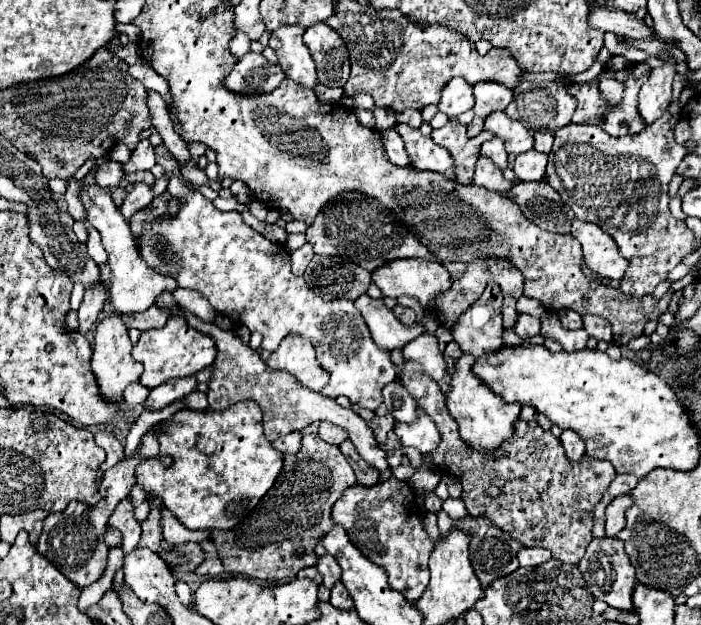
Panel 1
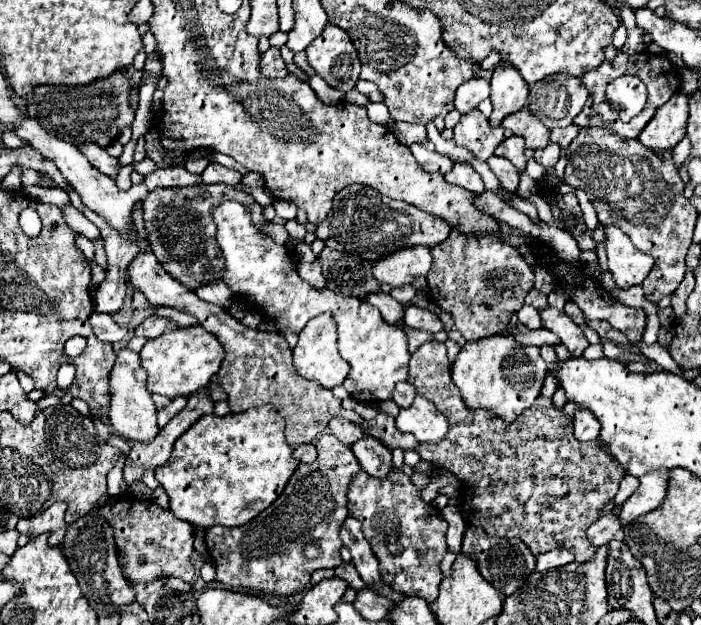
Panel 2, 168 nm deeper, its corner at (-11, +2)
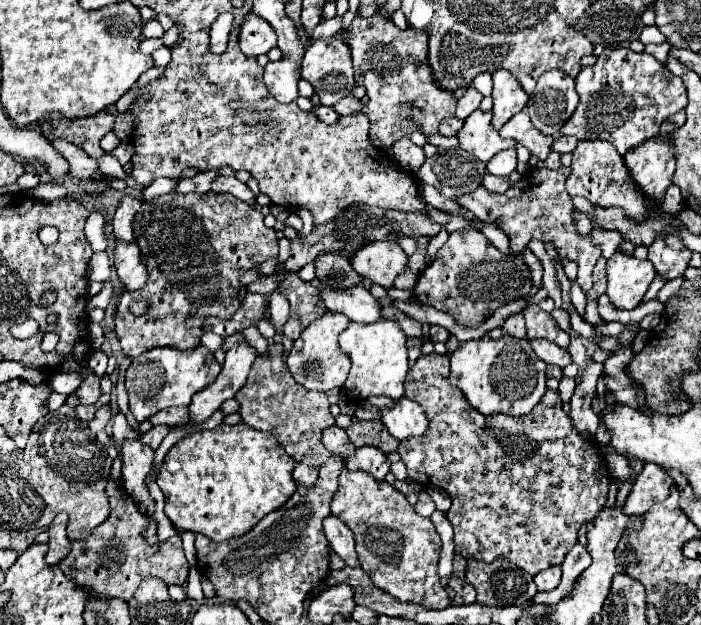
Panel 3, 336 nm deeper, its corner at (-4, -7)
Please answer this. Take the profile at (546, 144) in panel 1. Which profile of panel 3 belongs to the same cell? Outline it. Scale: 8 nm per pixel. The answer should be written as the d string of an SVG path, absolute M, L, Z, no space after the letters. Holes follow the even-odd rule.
M559 136L555 142L553 142L553 150L563 154L563 152L573 152L577 146L577 138L573 136Z

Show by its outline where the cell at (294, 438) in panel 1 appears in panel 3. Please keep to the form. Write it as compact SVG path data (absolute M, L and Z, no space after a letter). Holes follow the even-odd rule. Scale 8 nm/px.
M297 464L295 470L293 470L293 478L301 484L313 484L317 480L317 468L313 466L307 466L307 464Z

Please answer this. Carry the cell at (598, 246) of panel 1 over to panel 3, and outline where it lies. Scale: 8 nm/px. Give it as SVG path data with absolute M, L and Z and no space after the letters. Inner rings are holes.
M615 250L607 260L607 296L617 308L631 310L639 306L653 278L655 268L649 260L627 256L621 250Z

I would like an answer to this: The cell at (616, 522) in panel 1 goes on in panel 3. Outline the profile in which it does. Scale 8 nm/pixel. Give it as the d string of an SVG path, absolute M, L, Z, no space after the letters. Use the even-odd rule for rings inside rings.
M645 464L637 474L631 494L625 500L623 512L629 516L641 516L651 506L663 502L669 496L669 488L673 486L673 478L657 464Z

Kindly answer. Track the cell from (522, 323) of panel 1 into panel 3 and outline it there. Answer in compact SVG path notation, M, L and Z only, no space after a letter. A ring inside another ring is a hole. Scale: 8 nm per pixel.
M511 314L503 326L503 330L509 334L509 336L515 336L515 338L525 338L527 332L525 332L525 320L521 314Z

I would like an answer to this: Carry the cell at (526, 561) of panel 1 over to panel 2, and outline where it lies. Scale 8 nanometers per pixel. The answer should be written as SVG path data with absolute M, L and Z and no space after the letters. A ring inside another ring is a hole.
M554 549L554 551L548 551L544 555L538 555L536 557L536 571L542 573L542 571L550 571L550 569L556 569L556 567L562 567L562 565L568 565L574 561L574 555L566 549Z

